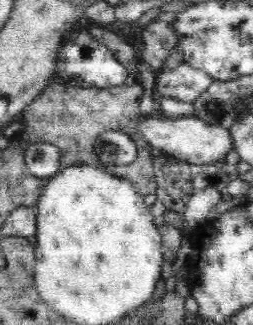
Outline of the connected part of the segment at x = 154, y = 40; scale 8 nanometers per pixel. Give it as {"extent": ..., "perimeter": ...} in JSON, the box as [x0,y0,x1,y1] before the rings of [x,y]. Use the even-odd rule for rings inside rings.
{"extent":[142,21,178,71],"perimeter":[[[152,21],[142,29],[144,41],[142,58],[145,63],[149,63],[153,71],[162,70],[171,49],[178,47],[178,39],[170,28],[171,25],[166,24],[165,21]]]}

